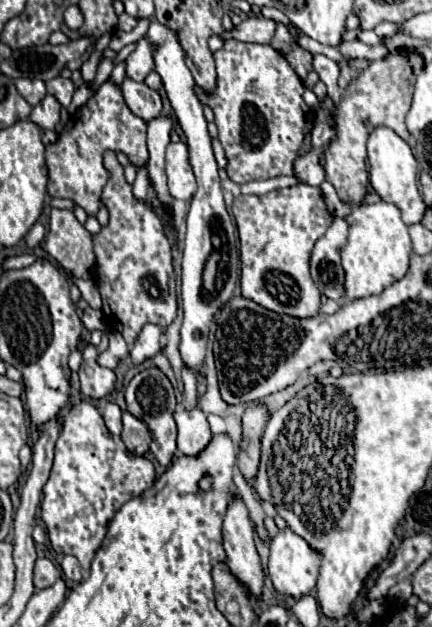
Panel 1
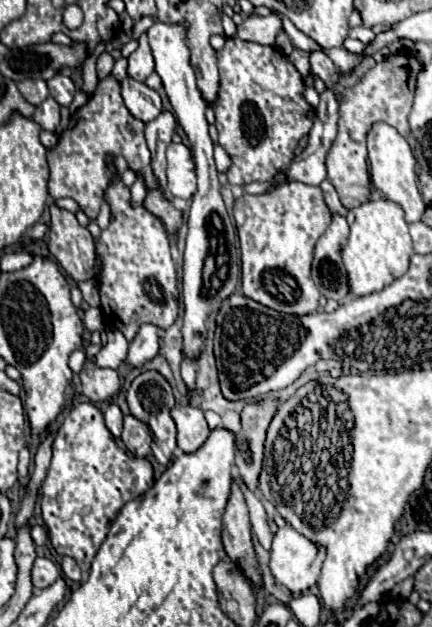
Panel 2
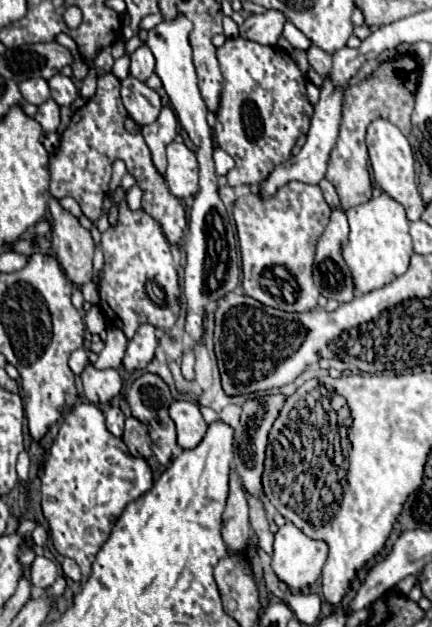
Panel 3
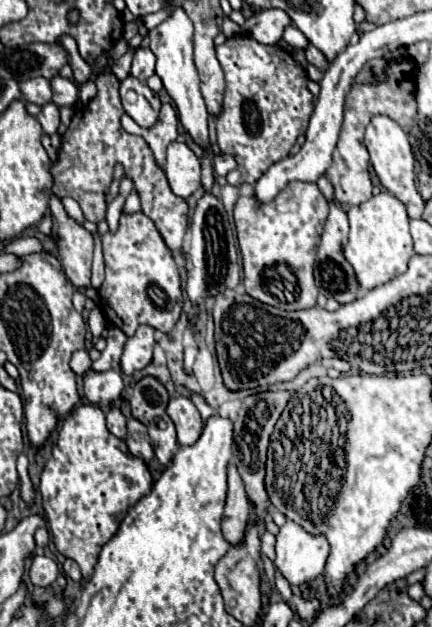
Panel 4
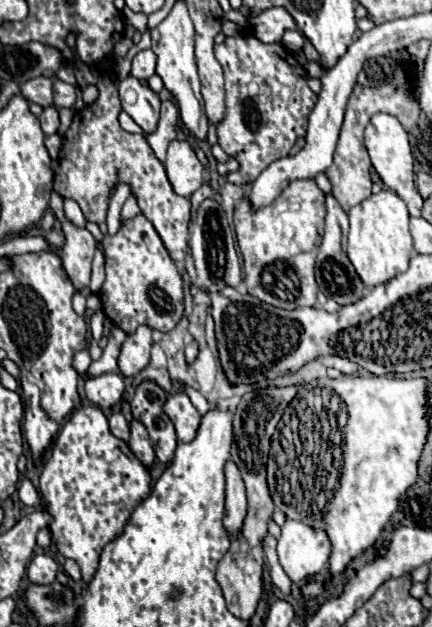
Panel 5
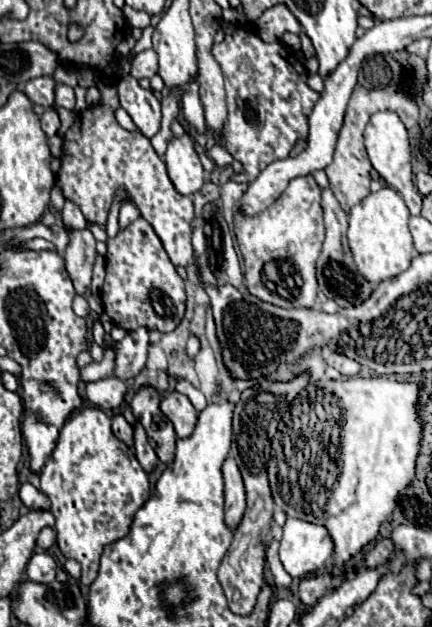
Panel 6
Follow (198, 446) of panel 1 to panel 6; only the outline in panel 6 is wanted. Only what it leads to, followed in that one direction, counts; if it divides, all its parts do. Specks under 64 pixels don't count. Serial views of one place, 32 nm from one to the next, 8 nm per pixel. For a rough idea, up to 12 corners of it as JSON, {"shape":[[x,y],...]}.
{"shape":[[180,392],[164,396],[160,408],[178,438],[192,434],[198,410]]}

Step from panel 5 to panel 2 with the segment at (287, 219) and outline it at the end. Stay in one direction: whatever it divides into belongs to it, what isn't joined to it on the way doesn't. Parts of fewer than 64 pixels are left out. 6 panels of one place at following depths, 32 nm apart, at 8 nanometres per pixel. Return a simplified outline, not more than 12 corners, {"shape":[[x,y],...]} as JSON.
{"shape":[[290,182],[234,202],[242,294],[318,310],[312,250],[332,214]]}

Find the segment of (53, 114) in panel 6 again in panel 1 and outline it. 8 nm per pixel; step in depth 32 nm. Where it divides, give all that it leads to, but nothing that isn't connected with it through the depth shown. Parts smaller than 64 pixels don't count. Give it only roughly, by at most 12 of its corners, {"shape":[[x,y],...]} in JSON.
{"shape":[[52,94],[32,108],[30,120],[52,130],[60,120],[60,102]]}

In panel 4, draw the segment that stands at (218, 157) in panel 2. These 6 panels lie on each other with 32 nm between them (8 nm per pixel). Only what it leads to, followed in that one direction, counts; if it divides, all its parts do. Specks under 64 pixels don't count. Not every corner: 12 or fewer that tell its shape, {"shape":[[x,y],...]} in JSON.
{"shape":[[214,154],[214,169],[218,176],[226,176],[236,169],[234,157]]}

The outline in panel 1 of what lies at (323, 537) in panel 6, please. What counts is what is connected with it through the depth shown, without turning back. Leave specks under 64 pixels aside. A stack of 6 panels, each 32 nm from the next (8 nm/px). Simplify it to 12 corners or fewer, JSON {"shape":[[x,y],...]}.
{"shape":[[290,528],[270,542],[268,574],[284,598],[314,590],[320,554]]}

